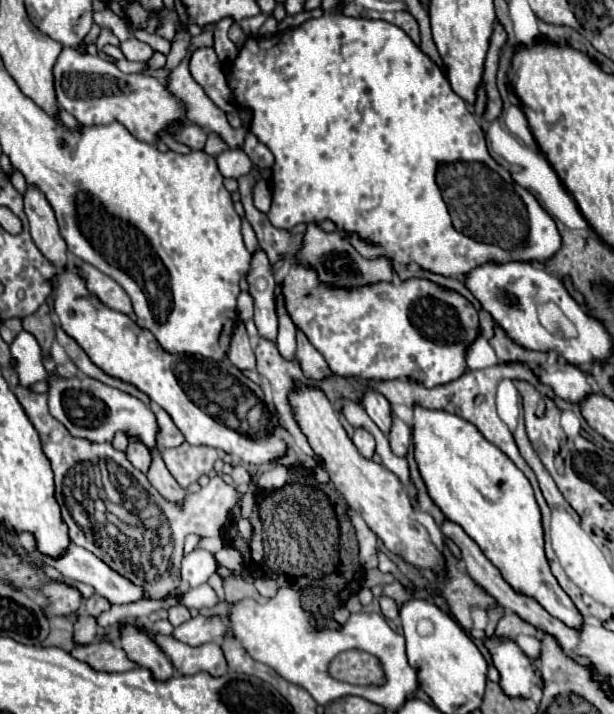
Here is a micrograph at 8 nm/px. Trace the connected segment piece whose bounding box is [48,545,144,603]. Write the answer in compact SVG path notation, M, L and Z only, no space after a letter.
M70 545L68 553L64 553L60 561L48 561L48 565L58 569L66 579L92 585L96 593L106 597L110 603L134 603L144 597L142 587L130 583L84 547Z

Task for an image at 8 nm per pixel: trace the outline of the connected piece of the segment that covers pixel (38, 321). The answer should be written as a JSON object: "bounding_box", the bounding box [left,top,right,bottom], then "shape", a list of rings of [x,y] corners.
{"bounding_box":[22,303,54,355],"shape":[[[44,303],[36,313],[24,317],[22,325],[24,325],[26,331],[30,331],[38,339],[42,353],[48,355],[50,345],[54,341],[54,323],[52,323],[52,317],[50,317],[50,307]]]}

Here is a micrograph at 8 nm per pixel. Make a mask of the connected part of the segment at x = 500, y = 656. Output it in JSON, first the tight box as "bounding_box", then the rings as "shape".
{"bounding_box":[486,637,536,697],"shape":[[[496,637],[486,639],[494,665],[500,671],[500,685],[510,697],[530,697],[530,687],[536,677],[532,661],[520,651],[518,645],[500,645]]]}

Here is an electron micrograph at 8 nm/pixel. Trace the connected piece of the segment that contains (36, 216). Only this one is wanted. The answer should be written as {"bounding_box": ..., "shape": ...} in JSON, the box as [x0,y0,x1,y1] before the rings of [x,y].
{"bounding_box":[24,185,68,269],"shape":[[[28,185],[28,191],[24,195],[24,211],[30,221],[30,233],[36,243],[36,247],[42,251],[42,255],[56,267],[66,269],[68,267],[68,249],[64,239],[60,237],[56,217],[52,207],[48,205],[46,197],[32,185]]]}

